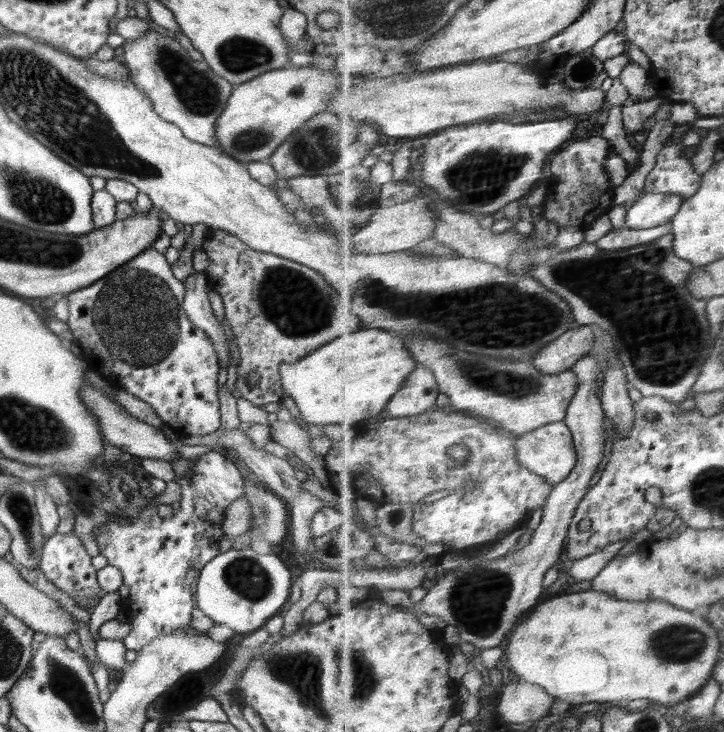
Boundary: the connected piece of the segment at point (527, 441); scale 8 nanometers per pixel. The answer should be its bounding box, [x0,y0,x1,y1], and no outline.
[517,421,579,485]

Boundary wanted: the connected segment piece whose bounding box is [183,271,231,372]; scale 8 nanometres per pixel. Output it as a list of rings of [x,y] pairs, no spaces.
[[[196,271],[189,275],[183,283],[186,287],[183,298],[183,309],[186,316],[198,328],[206,331],[206,335],[216,350],[220,369],[226,369],[228,372],[231,357],[228,340],[224,329],[212,313],[208,299],[209,280],[206,274]]]

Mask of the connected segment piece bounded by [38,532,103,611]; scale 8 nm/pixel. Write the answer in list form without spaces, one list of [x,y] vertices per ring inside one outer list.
[[[56,533],[43,543],[42,558],[38,566],[46,578],[72,597],[85,610],[93,609],[103,594],[97,583],[97,570],[92,566],[91,557],[82,541],[73,533]]]

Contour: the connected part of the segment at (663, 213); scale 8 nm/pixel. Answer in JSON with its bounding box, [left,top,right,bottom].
[626,193,685,229]

